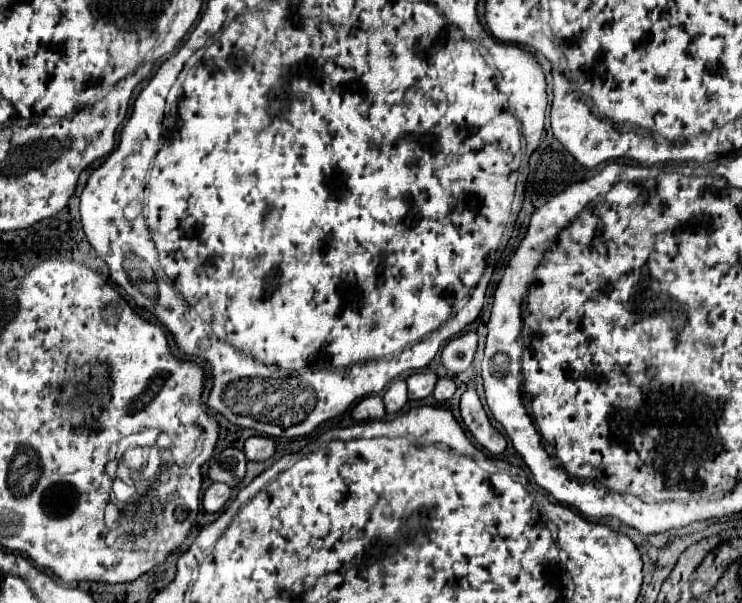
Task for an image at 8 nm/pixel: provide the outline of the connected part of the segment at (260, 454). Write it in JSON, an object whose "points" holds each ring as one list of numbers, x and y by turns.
{"points":[[251,436,245,442,245,456,251,462,265,462,275,454,275,440,269,436]]}

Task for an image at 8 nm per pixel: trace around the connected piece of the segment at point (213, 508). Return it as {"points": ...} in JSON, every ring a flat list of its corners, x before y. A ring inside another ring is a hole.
{"points":[[211,484,207,490,205,490,205,496,203,496,203,508,211,514,219,512,227,500,231,498,231,488,225,486,225,484]]}

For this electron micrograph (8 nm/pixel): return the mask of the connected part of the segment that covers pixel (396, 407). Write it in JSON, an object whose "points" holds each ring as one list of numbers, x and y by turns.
{"points":[[397,380,389,386,389,390,383,394,383,402,385,402,385,410,387,414,395,414,399,412,405,402,407,402,407,386,403,380]]}

